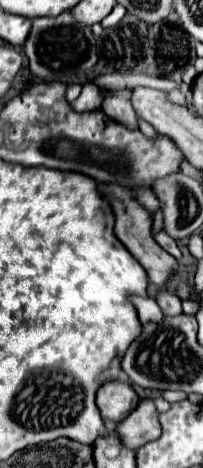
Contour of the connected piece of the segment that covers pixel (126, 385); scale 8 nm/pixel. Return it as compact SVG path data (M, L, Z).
M107 380L99 390L97 390L97 406L105 422L121 422L127 418L127 414L135 408L139 402L137 392L133 390L131 382L127 380Z

